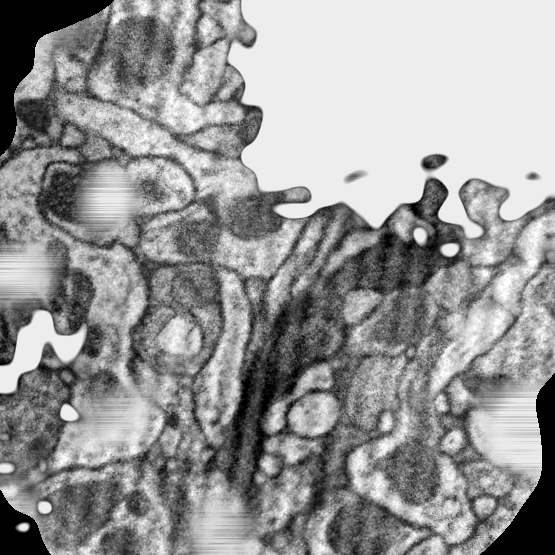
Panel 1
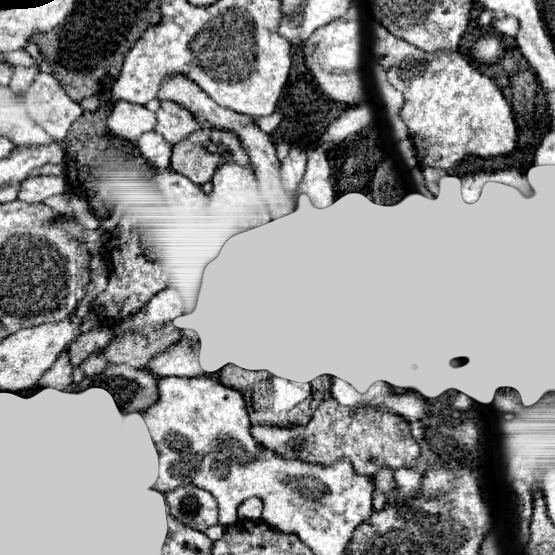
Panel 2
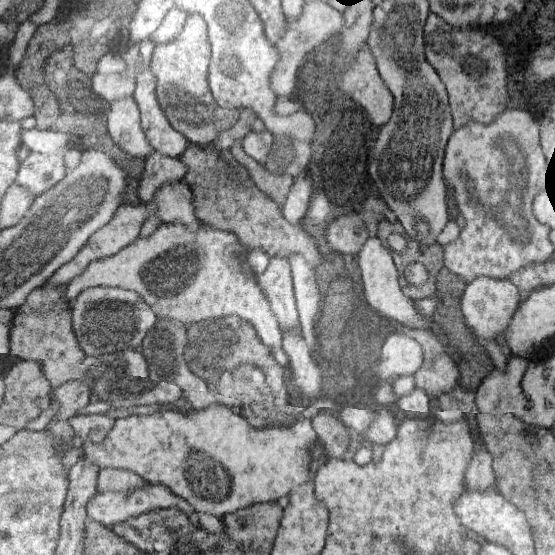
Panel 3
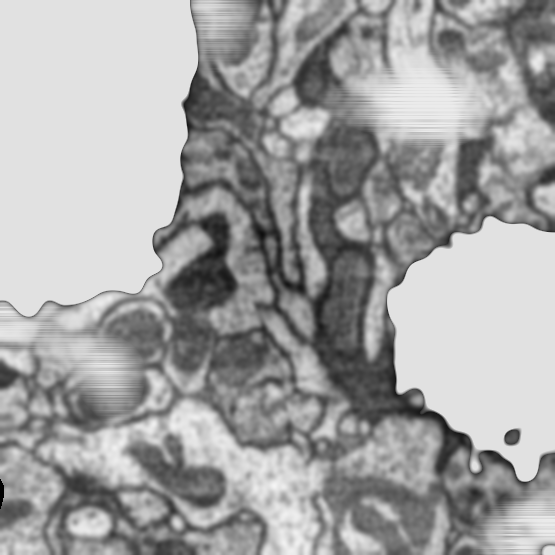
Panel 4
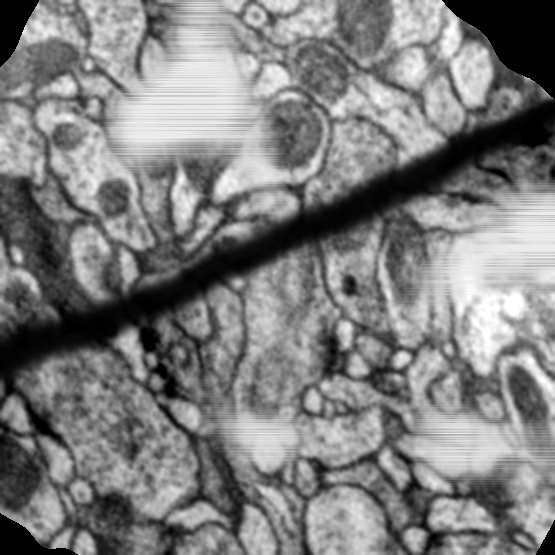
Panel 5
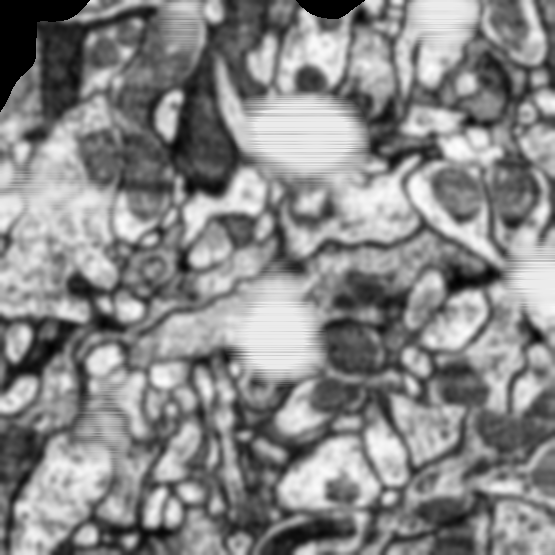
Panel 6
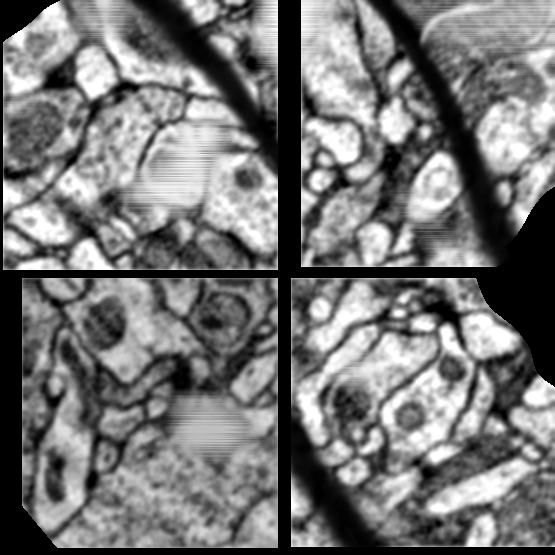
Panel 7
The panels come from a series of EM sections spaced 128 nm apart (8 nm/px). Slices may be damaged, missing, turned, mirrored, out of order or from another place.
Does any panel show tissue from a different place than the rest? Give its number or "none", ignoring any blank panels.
none

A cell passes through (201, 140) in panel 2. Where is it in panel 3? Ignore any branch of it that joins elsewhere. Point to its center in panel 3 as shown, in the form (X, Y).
(225, 198)

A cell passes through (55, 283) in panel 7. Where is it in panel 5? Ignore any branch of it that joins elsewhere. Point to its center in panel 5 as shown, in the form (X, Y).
(455, 215)

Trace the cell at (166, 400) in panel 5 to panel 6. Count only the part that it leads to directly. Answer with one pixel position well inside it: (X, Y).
(128, 309)

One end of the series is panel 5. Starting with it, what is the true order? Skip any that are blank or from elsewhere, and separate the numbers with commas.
5, 6, 7, 3, 4, 1, 2

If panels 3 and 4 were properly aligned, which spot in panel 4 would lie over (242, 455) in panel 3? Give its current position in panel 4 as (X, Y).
(232, 467)

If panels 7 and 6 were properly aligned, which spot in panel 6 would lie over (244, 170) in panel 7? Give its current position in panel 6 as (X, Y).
(399, 270)

